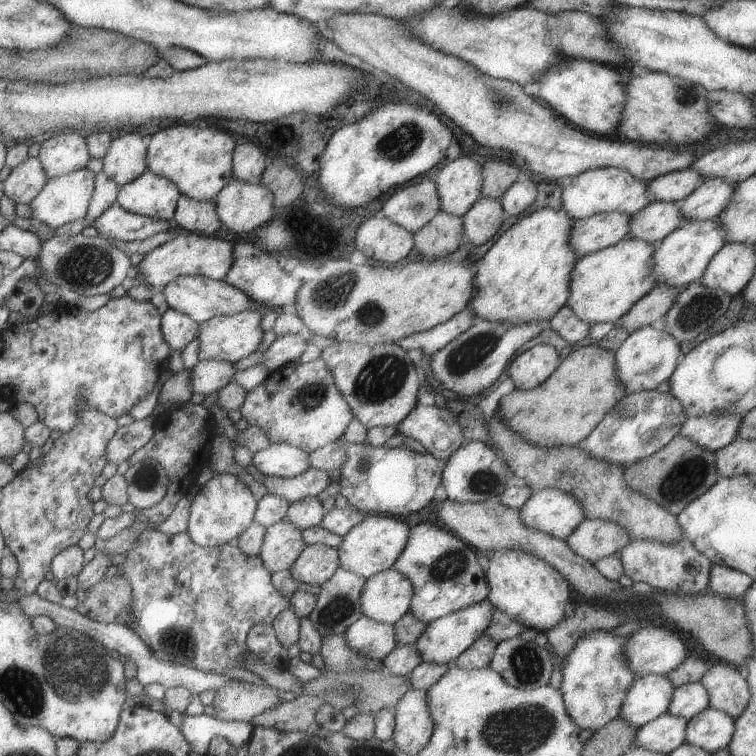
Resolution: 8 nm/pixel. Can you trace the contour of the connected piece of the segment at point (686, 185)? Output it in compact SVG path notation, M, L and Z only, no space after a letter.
M693 169L669 172L647 181L647 191L652 203L682 202L702 182L701 175Z

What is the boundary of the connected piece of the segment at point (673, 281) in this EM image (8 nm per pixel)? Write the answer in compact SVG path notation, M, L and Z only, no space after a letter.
M718 218L707 221L688 220L682 228L678 227L665 236L654 251L652 270L656 284L683 289L690 283L700 282L708 263L725 244L725 232Z

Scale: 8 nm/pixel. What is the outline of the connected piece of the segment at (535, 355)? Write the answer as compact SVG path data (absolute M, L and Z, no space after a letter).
M540 343L510 362L510 377L515 388L527 391L545 380L559 367L560 355L553 345Z

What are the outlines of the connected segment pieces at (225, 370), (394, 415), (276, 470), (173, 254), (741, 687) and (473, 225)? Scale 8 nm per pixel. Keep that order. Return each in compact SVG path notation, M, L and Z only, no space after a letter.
M200 360L190 371L192 390L194 393L199 392L205 395L219 391L230 383L236 371L237 368L233 363Z
M335 342L321 352L320 358L332 371L353 415L367 428L397 427L416 408L416 396L425 385L420 368L398 343L370 346Z
M271 443L251 462L268 477L292 478L310 468L309 453L290 443Z
M200 233L179 235L171 241L154 248L144 255L143 260L134 267L134 272L141 273L143 280L156 290L165 287L176 277L196 276L223 279L234 262L235 244L228 238L202 236Z
M720 662L709 666L699 681L708 691L710 707L724 711L734 720L744 712L751 697L749 682L744 671L728 663Z
M481 197L463 216L467 240L474 245L486 244L496 236L506 217L499 201Z

